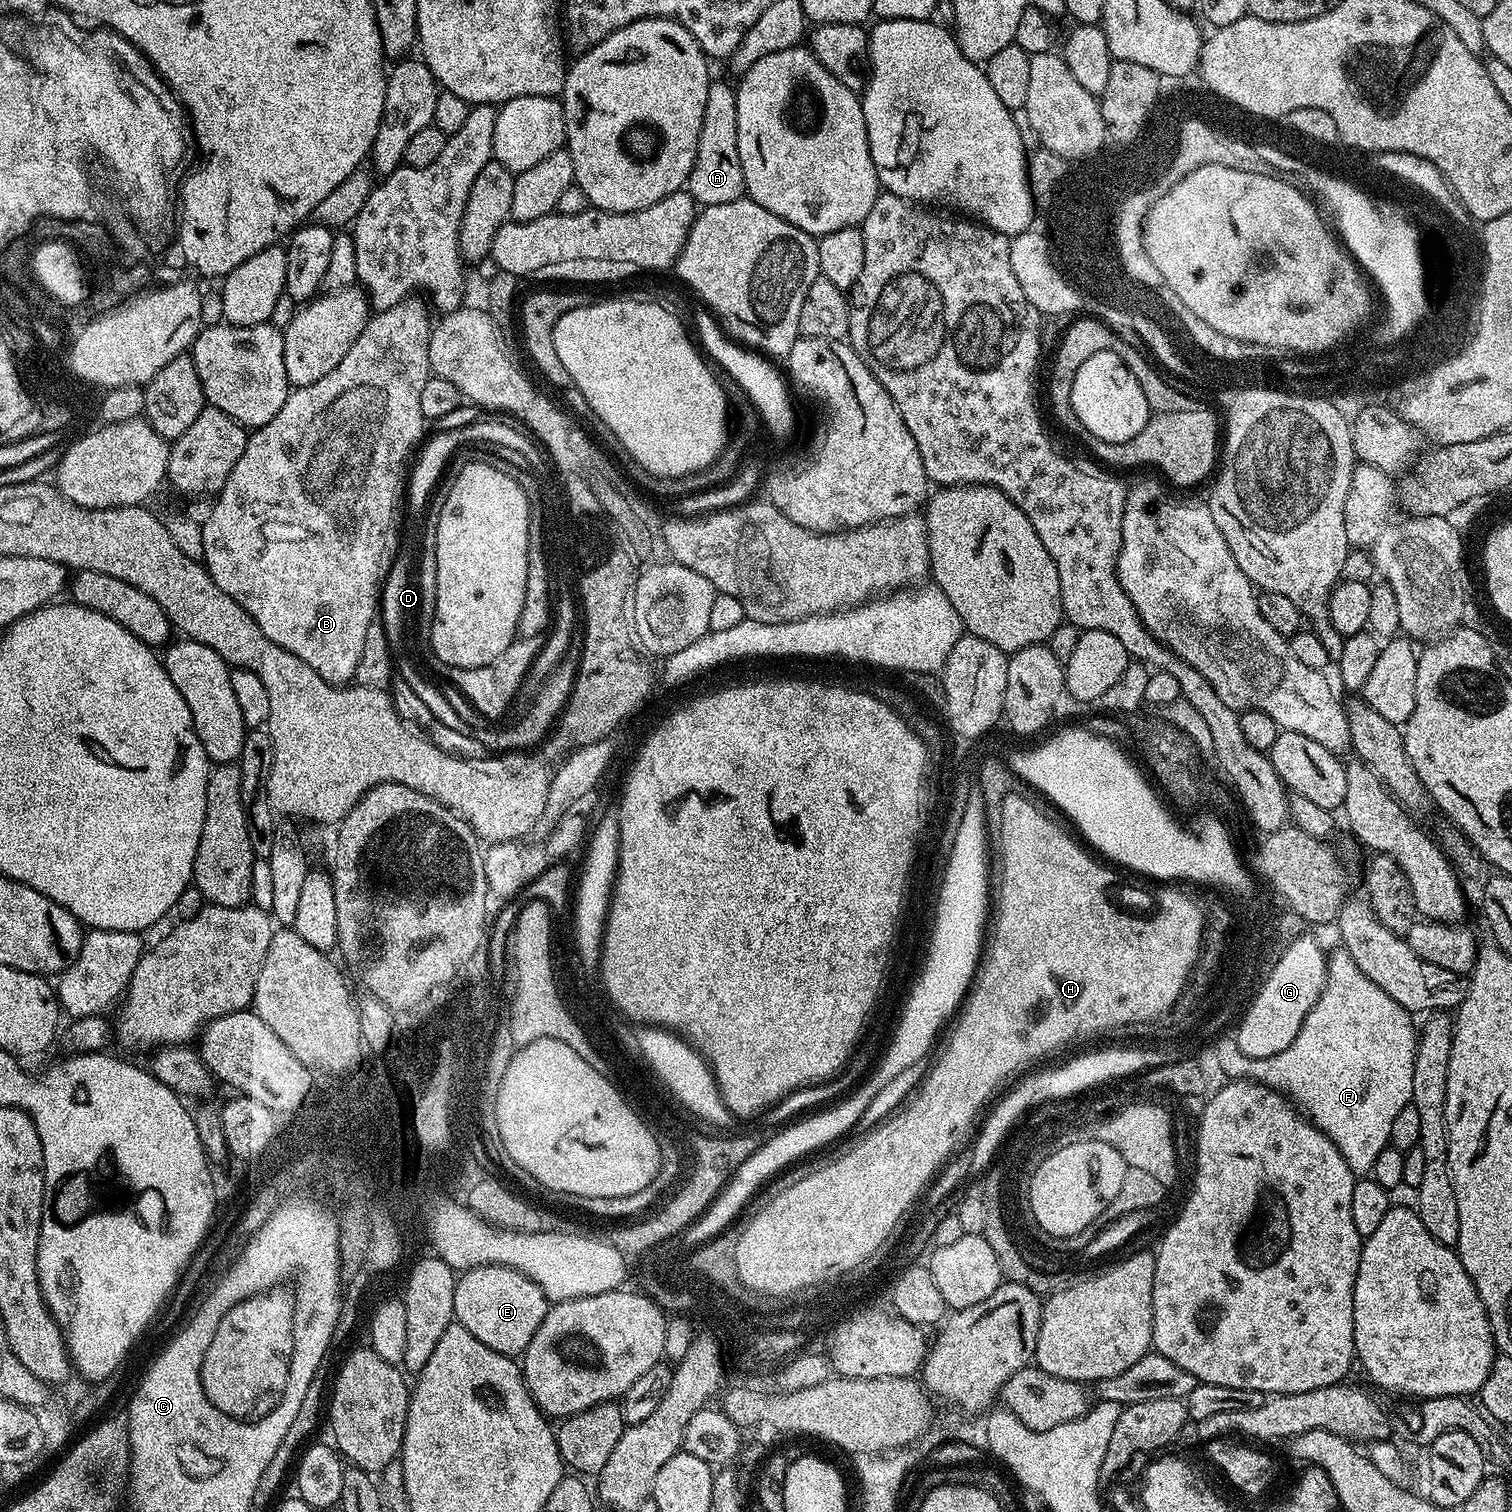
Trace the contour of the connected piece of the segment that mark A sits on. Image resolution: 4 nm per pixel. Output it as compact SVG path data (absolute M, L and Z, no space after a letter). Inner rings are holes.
M713 79L706 94L706 110L702 110L702 130L698 134L698 150L694 158L694 166L688 175L686 191L692 195L697 205L709 208L722 206L722 202L734 202L745 195L742 162L738 158L738 106L736 105L736 89L730 83Z

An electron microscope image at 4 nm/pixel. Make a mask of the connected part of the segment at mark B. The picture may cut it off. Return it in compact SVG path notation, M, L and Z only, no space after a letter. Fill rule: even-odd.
M415 295L398 302L398 306L392 306L390 310L369 315L368 325L364 327L362 334L358 334L354 346L346 350L346 358L342 358L342 362L338 362L338 366L334 366L334 370L330 370L326 378L318 378L318 382L310 382L310 386L292 388L282 410L278 410L278 414L274 414L274 418L270 418L266 426L255 429L249 435L242 458L234 462L234 470L230 470L215 497L217 500L212 513L202 520L202 563L210 578L214 578L218 590L222 590L230 598L234 598L234 602L244 607L250 618L258 622L262 634L270 638L270 642L302 658L302 662L314 669L327 684L344 686L355 677L358 658L362 658L362 645L366 643L366 629L370 627L372 620L377 619L378 609L381 607L381 593L391 570L394 545L398 540L396 519L400 516L400 500L402 504L406 496L406 465L414 449L425 439L426 419L422 414L422 390L430 377L428 338L434 327L433 321L428 321L428 312L430 313L429 305L419 295Z

